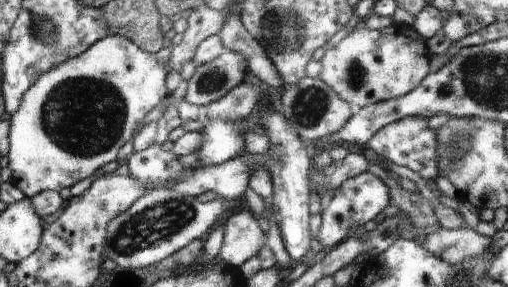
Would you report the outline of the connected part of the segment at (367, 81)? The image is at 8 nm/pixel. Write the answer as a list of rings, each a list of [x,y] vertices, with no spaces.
[[[393,22],[379,30],[359,25],[334,48],[325,46],[319,78],[354,109],[399,98],[419,86],[430,73],[431,53],[426,43],[426,39],[406,24]]]

